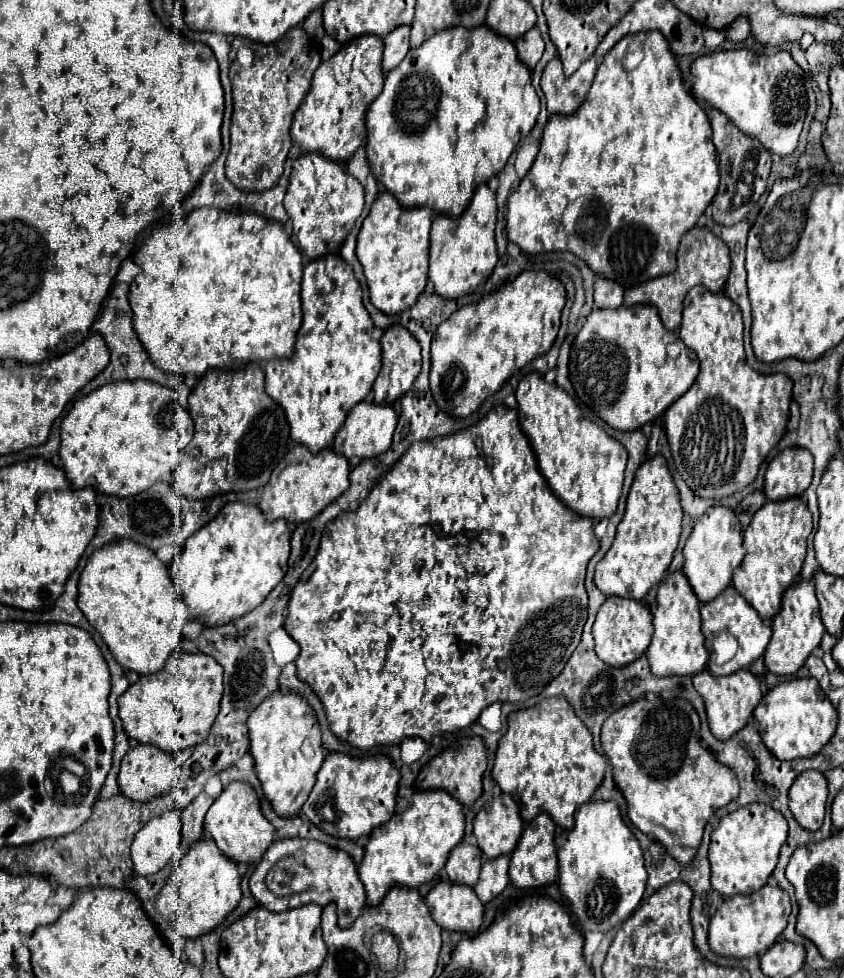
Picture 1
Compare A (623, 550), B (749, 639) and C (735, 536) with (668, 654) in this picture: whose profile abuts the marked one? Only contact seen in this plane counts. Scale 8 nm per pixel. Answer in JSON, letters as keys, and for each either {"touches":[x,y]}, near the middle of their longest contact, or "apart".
{"A":{"touches":[663,578]},"B":{"touches":[701,628]},"C":{"touches":[691,586]}}

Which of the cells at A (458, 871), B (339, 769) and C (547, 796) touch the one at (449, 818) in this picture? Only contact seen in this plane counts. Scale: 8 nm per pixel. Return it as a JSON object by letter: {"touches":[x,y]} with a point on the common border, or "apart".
{"A":{"touches":[449,854]},"B":{"touches":[389,820]},"C":"apart"}

